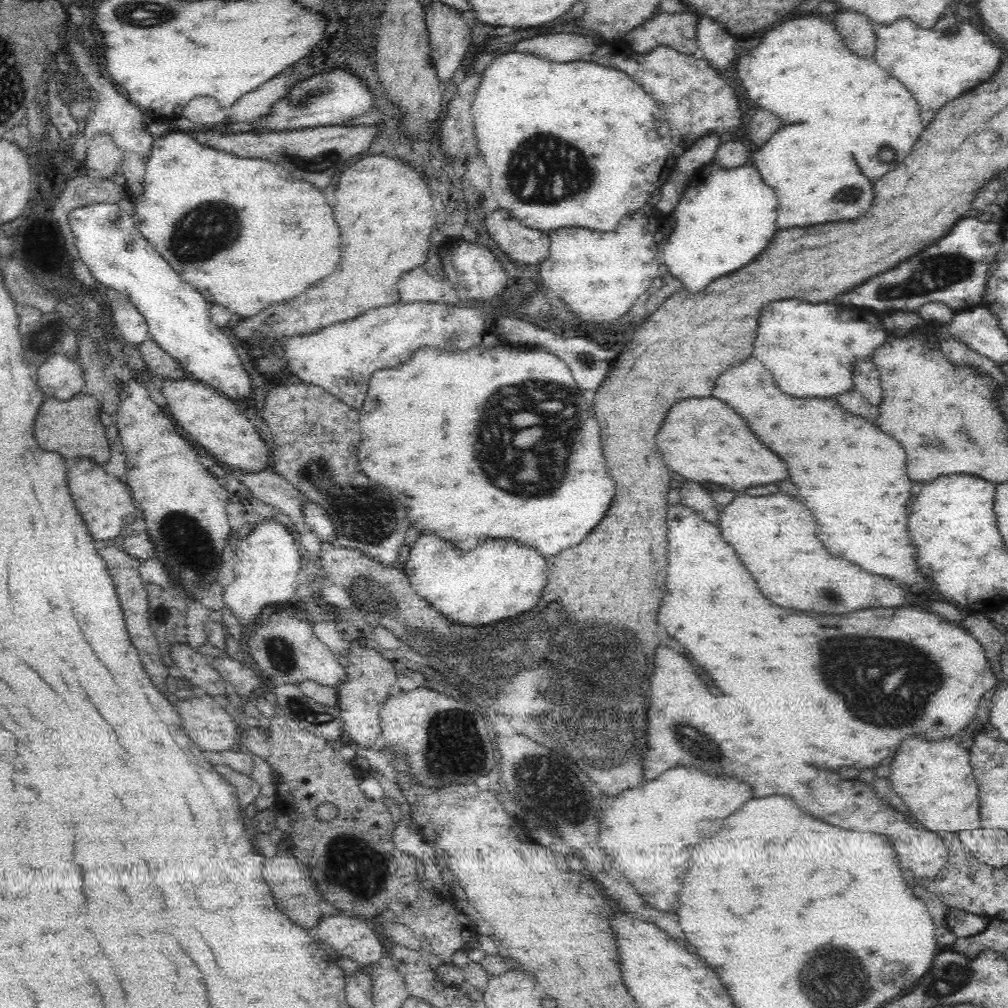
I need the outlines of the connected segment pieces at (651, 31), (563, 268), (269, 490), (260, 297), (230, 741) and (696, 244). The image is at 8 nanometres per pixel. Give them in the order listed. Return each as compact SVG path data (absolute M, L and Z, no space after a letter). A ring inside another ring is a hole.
M692 13L660 14L630 32L630 46L638 54L648 54L656 46L669 46L682 54L698 54L696 42L698 15Z
M646 204L626 216L612 232L576 227L549 231L549 256L538 264L544 286L560 296L582 320L604 324L620 318L658 276L660 260L654 242L658 222L660 216Z
M272 469L256 473L234 470L233 474L258 500L276 506L287 514L295 524L295 529L301 534L311 530L305 521L303 513L305 501L302 495L282 475Z
M166 132L154 140L151 150L152 152L145 162L147 171L143 180L144 195L142 195L142 200L135 204L135 214L129 219L133 223L133 228L138 229L148 239L160 257L167 260L168 264L186 282L189 282L208 303L217 302L224 308L228 308L233 315L238 314L240 319L244 320L244 318L254 316L260 310L264 310L276 302L290 300L296 294L302 294L308 286L312 286L314 282L332 274L332 270L336 268L336 264L340 260L340 228L336 226L332 208L326 204L324 196L312 184L294 178L282 166L276 168L272 162L256 160L256 158L238 158L234 154L224 154L220 150L206 148L206 146L196 142L190 134Z
M208 694L181 700L176 706L188 738L206 752L224 752L236 742L241 728Z
M710 162L700 168L691 177L690 184L680 198L680 202L674 208L673 216L676 226L672 236L668 238L668 244L663 246L664 264L667 270L680 281L681 288L690 292L703 291L712 280L733 273L735 270L752 263L756 256L770 244L774 232L776 232L776 208L778 200L770 186L766 186L753 164L739 166L735 169L722 169ZM701 170L710 172L709 176L702 176Z

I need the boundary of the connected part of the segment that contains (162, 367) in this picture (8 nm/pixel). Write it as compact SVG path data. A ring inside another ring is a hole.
M152 338L140 343L140 352L145 362L145 368L153 375L165 379L192 379L194 376L185 370L173 356L170 356Z

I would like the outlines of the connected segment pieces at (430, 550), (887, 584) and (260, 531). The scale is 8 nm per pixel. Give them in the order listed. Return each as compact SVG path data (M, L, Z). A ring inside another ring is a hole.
M422 532L409 549L403 569L415 591L448 620L464 626L486 626L504 618L526 612L536 606L546 586L546 560L516 540L484 540L468 554L460 552L446 540Z
M772 494L772 496L738 496L719 516L718 525L724 540L738 552L740 560L746 564L748 572L756 578L762 594L776 606L794 608L794 610L814 610L826 614L846 614L860 608L904 606L904 592L894 586L890 578L866 574L856 564L850 564L844 558L834 558L826 552L824 544L816 536L816 522L810 510L792 496Z
M271 518L256 522L246 538L236 544L235 554L238 561L233 568L233 579L225 583L224 602L239 624L250 628L250 624L260 618L262 610L283 607L295 596L299 587L298 571L305 554L289 530Z

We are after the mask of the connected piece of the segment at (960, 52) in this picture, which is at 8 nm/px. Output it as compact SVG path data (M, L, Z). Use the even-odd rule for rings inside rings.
M940 14L940 18L936 20L934 28L920 28L911 18L902 17L886 26L877 26L876 31L876 50L874 60L894 78L898 78L908 90L910 94L918 100L920 106L920 116L922 122L928 124L936 112L940 110L940 106L944 106L946 102L958 98L960 94L968 92L972 86L978 86L980 82L986 82L1000 66L1000 48L992 42L989 36L984 36L984 32L978 32L978 28L974 28L972 23L962 24L956 16L944 16Z

